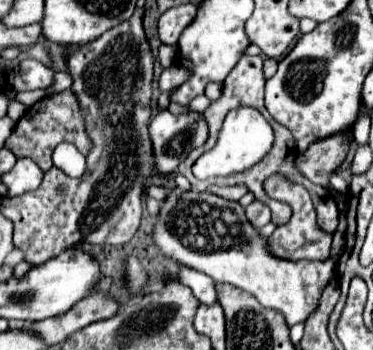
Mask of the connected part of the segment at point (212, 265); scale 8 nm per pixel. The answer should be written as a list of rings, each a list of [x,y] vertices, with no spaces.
[[[171,189],[169,197],[161,205],[161,213],[155,223],[155,243],[173,261],[179,261],[179,263],[185,263],[187,267],[203,271],[209,277],[213,277],[217,283],[229,283],[233,287],[239,287],[239,289],[251,293],[265,309],[275,309],[279,313],[283,313],[285,323],[289,327],[309,319],[313,309],[317,309],[317,301],[319,301],[325,285],[335,275],[333,259],[327,259],[327,261],[283,261],[283,259],[273,257],[267,249],[267,239],[259,237],[259,231],[247,221],[243,207],[235,201],[221,199],[207,191],[199,193],[199,191]]]

